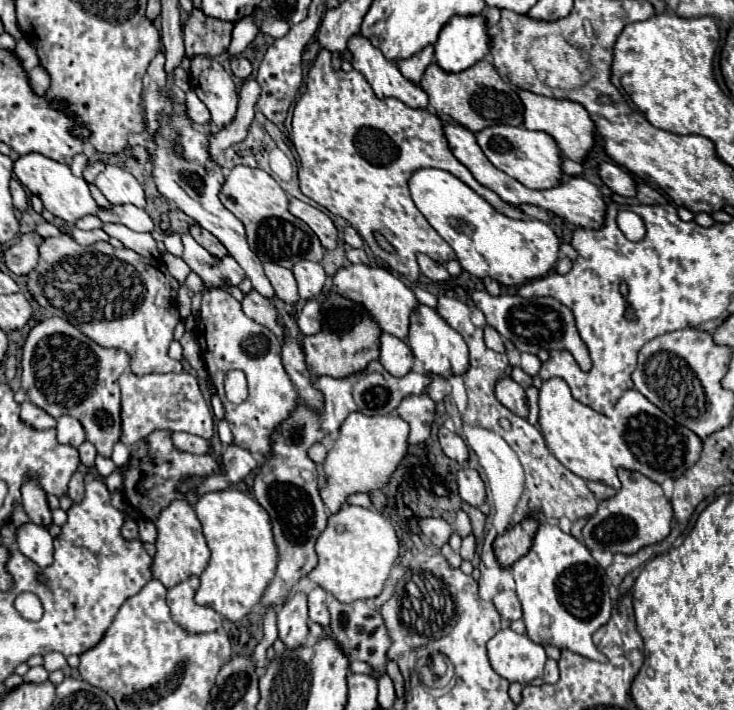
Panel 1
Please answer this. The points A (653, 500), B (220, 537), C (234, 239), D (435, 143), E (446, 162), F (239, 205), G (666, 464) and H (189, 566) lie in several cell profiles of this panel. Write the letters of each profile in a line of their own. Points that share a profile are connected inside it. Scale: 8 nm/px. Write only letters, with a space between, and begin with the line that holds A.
A
B
C
D E
F
G
H

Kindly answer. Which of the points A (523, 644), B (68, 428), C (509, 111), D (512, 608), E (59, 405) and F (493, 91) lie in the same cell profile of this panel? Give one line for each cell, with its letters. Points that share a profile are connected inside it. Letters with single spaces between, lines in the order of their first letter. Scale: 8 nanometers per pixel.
A
B
C F
D
E

